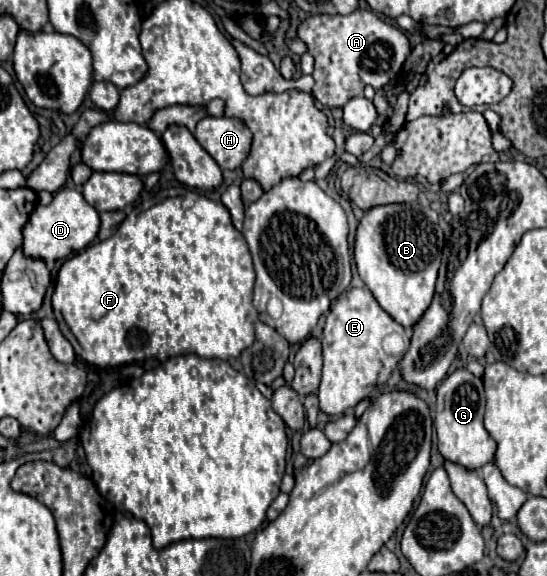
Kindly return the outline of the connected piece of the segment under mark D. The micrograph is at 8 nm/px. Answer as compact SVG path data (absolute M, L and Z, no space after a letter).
M64 187L54 193L50 205L38 205L36 211L28 219L28 227L24 227L24 243L22 251L26 255L36 255L36 259L44 259L46 263L54 263L58 259L68 259L74 251L90 245L100 229L98 211L86 203L78 189Z

